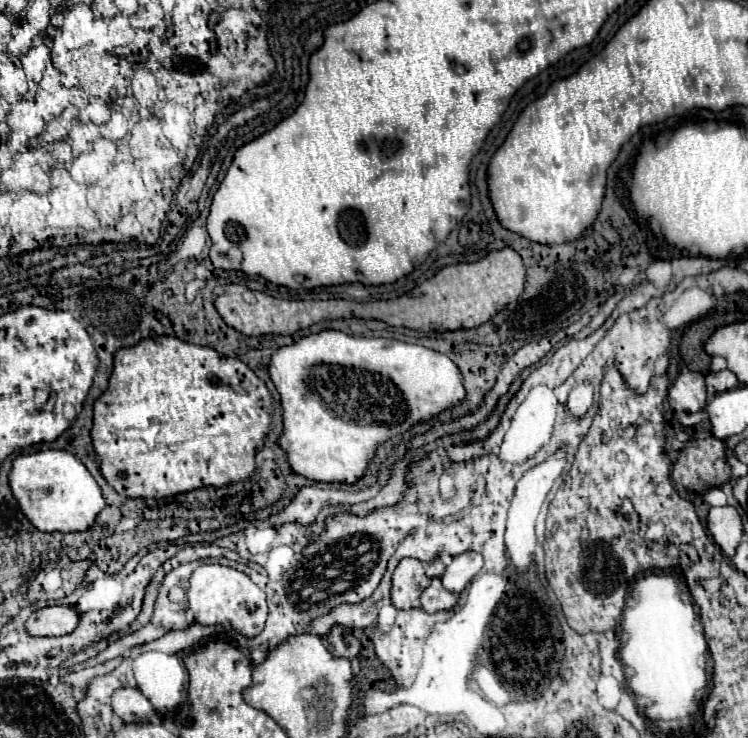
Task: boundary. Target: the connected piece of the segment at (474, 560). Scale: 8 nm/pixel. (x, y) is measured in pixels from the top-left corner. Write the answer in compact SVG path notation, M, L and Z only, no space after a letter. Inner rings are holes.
M464 552L452 558L452 562L446 566L446 572L442 576L442 586L454 594L460 594L466 588L466 584L480 572L482 566L484 560L480 554Z

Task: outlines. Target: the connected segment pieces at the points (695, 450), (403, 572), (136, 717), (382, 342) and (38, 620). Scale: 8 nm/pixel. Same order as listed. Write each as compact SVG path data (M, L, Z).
M714 436L691 439L674 464L672 478L694 492L704 492L728 482L730 466L724 456L724 442Z
M404 558L392 576L392 604L398 610L414 608L420 592L430 584L424 572L424 564L414 558Z
M120 688L112 696L112 710L124 722L150 722L156 712L150 700L136 688Z
M324 330L280 348L272 356L270 378L284 406L284 434L278 444L288 452L292 470L316 482L354 484L366 474L382 442L402 436L414 424L426 422L466 398L462 372L446 354L418 344L390 338L348 336L338 330Z
M46 606L30 616L26 630L32 636L64 636L78 626L80 614L72 606Z

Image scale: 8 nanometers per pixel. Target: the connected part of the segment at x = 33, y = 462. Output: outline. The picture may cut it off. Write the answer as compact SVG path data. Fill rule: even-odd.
M44 450L18 456L12 462L10 488L26 518L40 532L68 534L88 530L106 506L98 482L92 478L88 468L66 450Z

